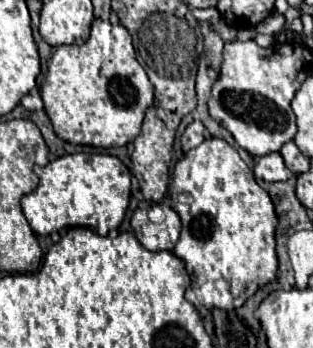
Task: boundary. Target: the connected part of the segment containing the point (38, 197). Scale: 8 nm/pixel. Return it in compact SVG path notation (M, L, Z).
M67 154L67 156L55 158L43 168L35 166L35 174L39 176L37 190L23 196L21 200L23 214L35 234L51 234L69 226L83 226L93 230L99 236L107 236L111 230L119 228L119 224L123 222L127 206L129 206L129 198L131 198L131 172L119 158L109 154Z

